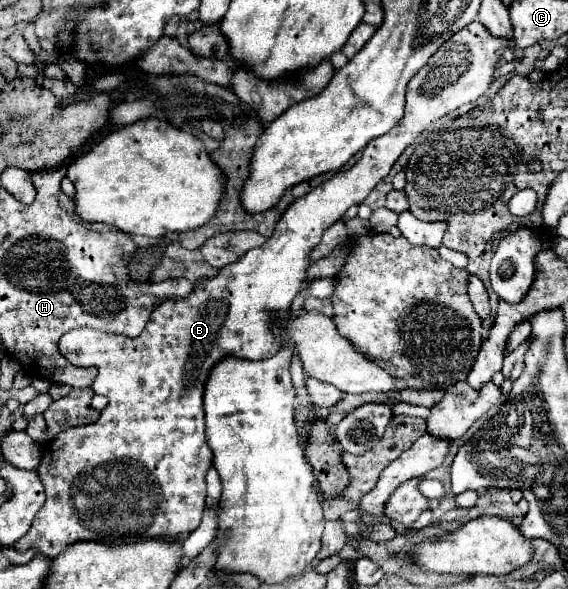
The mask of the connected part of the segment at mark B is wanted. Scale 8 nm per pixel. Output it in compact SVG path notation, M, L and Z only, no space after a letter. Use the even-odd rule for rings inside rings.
M478 21L466 25L464 29L460 29L458 33L454 33L430 59L428 63L408 81L408 89L406 89L406 113L402 117L402 121L398 125L394 125L392 131L388 131L386 135L370 141L370 145L366 145L362 157L348 169L348 171L338 171L332 179L324 181L322 185L318 185L316 189L308 191L304 197L300 197L300 201L294 201L286 213L280 217L272 237L262 245L262 247L256 247L256 249L250 249L248 255L244 255L240 261L232 263L232 265L226 265L214 279L210 279L206 285L194 289L188 297L180 297L180 299L166 299L162 301L154 311L152 311L152 317L144 329L144 333L140 333L140 337L124 337L124 335L114 335L114 333L102 333L102 331L94 331L94 329L88 329L88 327L82 327L82 329L74 329L70 333L66 333L62 339L60 339L60 353L64 357L68 357L68 361L72 361L74 365L94 365L98 367L98 377L92 385L94 393L98 395L106 395L108 397L108 405L100 411L100 417L98 421L94 421L92 425L86 425L86 427L80 427L80 429L66 429L62 433L56 435L56 439L42 449L42 461L40 461L40 467L38 467L38 473L40 473L40 479L42 484L46 487L46 503L42 505L42 509L36 513L32 525L30 525L30 531L20 539L16 541L16 549L18 551L28 551L28 549L36 549L40 553L46 553L48 557L56 557L60 551L64 551L66 545L74 543L74 541L88 541L88 539L94 539L94 541L116 541L120 543L122 539L134 539L134 537L170 537L170 539L186 539L190 531L194 531L200 523L200 517L202 517L202 509L204 509L204 501L206 501L206 483L204 483L204 477L206 477L206 471L208 467L212 465L212 451L210 447L206 445L206 439L204 439L204 409L202 409L202 391L204 391L204 381L208 377L208 371L212 369L212 365L220 359L220 357L226 357L226 355L238 355L242 359L252 359L252 361L258 361L258 359L268 359L272 355L278 353L280 345L278 341L274 339L272 331L270 331L270 313L280 313L284 315L290 305L292 305L292 299L300 293L300 289L304 287L304 275L306 275L306 267L312 263L310 261L310 251L318 245L320 237L322 237L322 231L328 229L334 221L338 221L346 209L354 203L362 203L364 197L390 173L392 165L396 163L396 159L404 153L404 149L426 129L430 127L432 123L436 123L438 119L446 117L450 111L458 109L460 105L466 105L466 103L474 103L478 97L482 97L488 87L492 85L494 81L494 71L496 71L496 65L498 65L498 59L502 57L504 49L514 49L514 41L512 39L498 39L498 37L492 37L488 33L488 29L484 29L484 25L480 25Z

